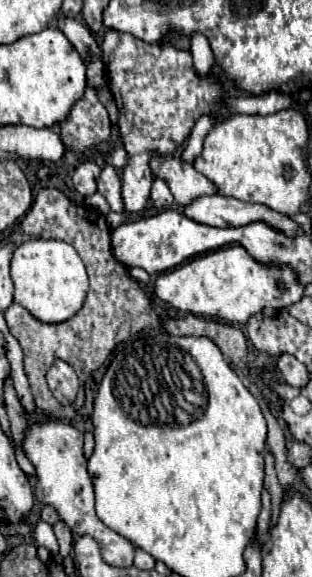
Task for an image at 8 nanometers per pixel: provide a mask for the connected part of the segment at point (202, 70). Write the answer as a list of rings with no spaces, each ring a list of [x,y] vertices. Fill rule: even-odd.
[[[192,35],[192,57],[194,57],[194,69],[200,77],[206,77],[212,73],[214,69],[214,55],[212,55],[212,49],[206,41],[204,35]]]

